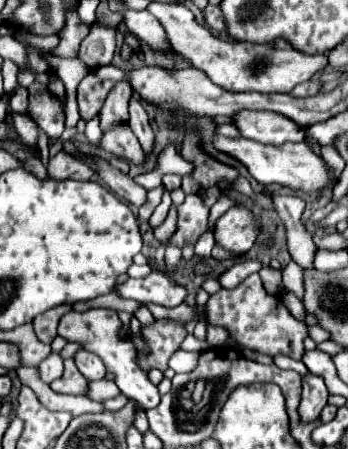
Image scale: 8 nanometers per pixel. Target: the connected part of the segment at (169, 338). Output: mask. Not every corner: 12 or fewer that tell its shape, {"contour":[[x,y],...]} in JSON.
{"contour":[[154,319],[140,333],[136,357],[144,373],[164,373],[188,335],[184,323]]}

